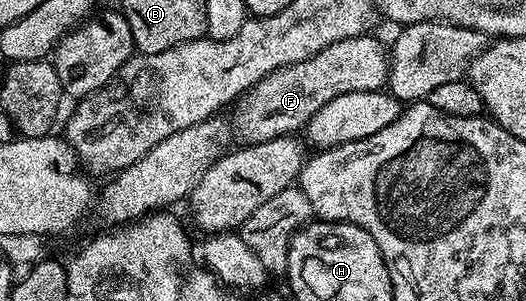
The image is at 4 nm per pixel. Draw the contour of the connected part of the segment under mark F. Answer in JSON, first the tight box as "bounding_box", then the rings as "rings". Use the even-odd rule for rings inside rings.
{"bounding_box":[230,34,389,144],"rings":[[[374,34],[349,37],[321,49],[305,61],[285,65],[257,81],[234,104],[235,116],[230,116],[236,140],[244,144],[264,143],[273,137],[295,135],[306,128],[307,123],[323,105],[345,93],[378,91],[387,82],[389,51]]]}

